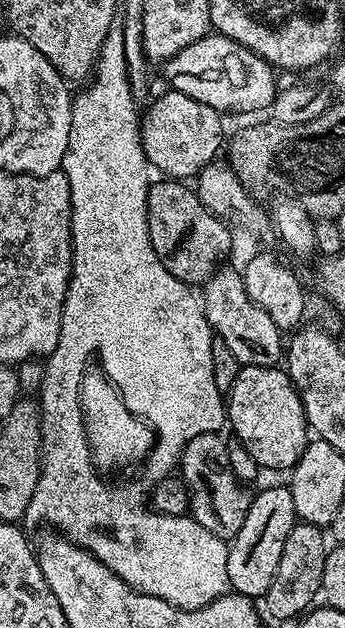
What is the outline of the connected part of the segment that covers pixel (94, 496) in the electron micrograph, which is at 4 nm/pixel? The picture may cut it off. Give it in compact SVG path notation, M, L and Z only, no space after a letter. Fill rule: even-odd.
M115 24L115 25L114 25L114 26L113 26L113 27L111 27L111 28L110 28L110 29L109 29L109 31L108 31L108 32L107 32L107 40L105 40L105 41L104 41L104 42L103 42L103 48L102 48L102 49L101 49L101 55L100 55L100 56L99 56L99 57L97 57L97 65L96 65L96 67L95 67L95 75L94 75L94 76L93 76L93 77L92 77L92 80L91 80L91 83L92 83L92 82L93 82L93 84L92 84L92 85L91 85L91 86L90 86L90 87L89 87L89 88L88 88L88 89L87 89L87 90L86 90L86 91L85 91L85 92L84 92L84 93L83 93L83 94L81 94L81 95L79 95L79 96L78 96L78 95L76 95L76 97L74 97L74 98L73 98L73 115L72 115L72 116L71 116L71 140L70 140L70 141L69 141L69 147L68 147L68 148L67 148L67 152L66 152L66 153L65 153L65 160L64 160L64 163L63 163L63 172L64 172L64 174L65 174L65 175L66 175L66 176L67 176L67 180L68 180L68 181L69 181L69 187L70 187L70 188L71 188L71 212L72 212L72 213L73 213L73 215L72 215L72 216L71 216L71 232L72 232L72 233L73 233L73 277L72 277L72 278L70 278L70 280L69 280L69 291L68 291L68 292L67 292L67 296L66 296L66 297L65 297L65 303L64 303L64 304L63 304L63 316L62 316L62 317L61 317L61 323L60 323L60 324L59 324L59 344L55 344L55 348L54 348L54 349L53 349L53 350L52 350L52 351L51 351L51 352L50 352L50 354L48 354L48 356L47 356L47 357L46 357L46 358L45 358L45 359L44 359L44 363L45 363L45 375L44 375L44 376L43 376L43 380L42 380L42 381L41 381L41 388L40 388L40 391L39 391L39 405L40 405L40 407L41 407L41 475L40 475L40 476L39 476L39 480L38 480L38 481L37 481L37 483L36 483L36 484L35 484L35 496L31 496L31 504L27 504L27 508L26 508L26 509L25 509L25 517L24 517L24 521L25 521L25 522L26 522L26 523L28 523L28 522L30 522L30 524L31 524L31 525L33 525L33 526L37 526L37 525L39 525L39 524L40 524L40 522L46 522L46 524L47 524L47 525L49 525L49 526L46 526L46 527L49 527L49 528L52 528L52 529L53 529L53 530L54 530L54 531L56 531L56 533L59 533L59 534L64 534L64 535L65 535L65 537L66 537L66 538L68 538L68 539L69 539L69 541L70 541L70 542L72 542L72 543L73 543L73 545L75 545L75 546L82 546L82 547L83 547L83 548L84 548L84 549L85 549L85 550L88 550L88 551L89 551L89 553L90 553L90 554L94 554L94 556L95 556L95 557L97 557L97 558L98 558L98 559L99 559L99 560L100 560L100 561L101 561L101 563L102 563L102 564L104 564L104 565L105 565L105 566L106 566L106 567L107 567L107 568L111 568L111 569L112 569L112 570L114 570L114 572L116 572L116 573L117 573L117 575L118 575L118 576L119 576L119 578L120 578L120 579L122 579L122 580L123 580L123 581L124 581L124 582L125 582L125 583L126 583L126 584L128 584L128 585L129 585L129 586L130 586L130 587L132 587L132 589L133 589L133 590L136 590L136 592L138 592L138 593L140 593L140 594L145 594L145 595L151 595L151 596L155 596L155 597L156 597L156 598L159 598L159 599L161 599L161 600L167 600L167 602L168 602L168 603L169 603L169 604L171 604L171 605L172 605L172 606L173 606L173 607L179 607L179 608L180 608L180 610L197 610L197 609L198 609L198 608L199 608L199 607L201 607L201 606L208 606L208 605L209 605L209 603L210 603L210 602L213 602L213 601L214 601L214 600L215 600L215 599L216 599L216 598L219 598L219 597L221 597L221 595L222 595L222 594L224 594L224 593L226 593L226 591L228 591L228 590L229 590L229 589L230 589L230 584L229 584L229 577L228 577L228 576L227 576L227 556L228 556L228 555L229 555L229 548L228 548L228 545L227 545L227 542L226 542L226 539L223 539L223 538L217 538L217 537L215 537L215 535L214 535L214 534L212 534L212 533L211 533L211 532L207 532L207 528L203 528L203 527L202 527L202 526L201 526L201 525L200 525L200 524L198 524L198 522L197 522L197 521L195 521L195 519L194 519L194 518L193 518L193 517L192 517L192 516L188 516L188 515L185 515L185 516L183 516L183 517L167 517L167 516L163 516L163 515L162 515L162 514L161 514L161 513L159 513L159 512L157 512L157 511L156 511L156 510L154 510L154 509L153 509L153 508L152 508L152 507L151 507L151 506L150 506L150 505L149 505L149 498L148 498L148 494L149 494L149 493L150 493L150 492L151 492L151 491L152 491L152 488L153 488L153 486L154 486L154 484L155 484L155 483L157 483L157 482L158 482L158 480L159 480L159 479L160 479L160 478L168 478L168 477L170 477L170 475L172 475L172 474L173 474L173 473L174 473L174 470L175 470L175 469L176 469L176 468L177 468L177 467L180 467L180 464L181 464L181 454L182 454L182 452L183 452L183 451L185 451L185 446L186 446L186 445L187 445L187 443L188 443L188 442L190 442L190 441L191 441L191 440L195 440L195 436L197 436L197 428L201 428L201 430L202 430L202 432L199 432L199 436L203 436L203 435L204 435L204 434L216 434L216 433L218 433L218 431L220 431L220 430L221 430L221 429L222 429L222 428L221 428L221 427L220 427L220 426L221 426L221 425L222 425L222 426L223 426L223 427L224 427L224 426L225 426L225 425L226 425L226 422L227 422L227 402L226 402L226 399L225 399L225 398L224 398L224 397L223 397L223 395L221 395L221 393L220 393L220 392L219 392L219 389L217 389L217 388L215 388L215 375L214 375L214 373L213 373L213 372L212 372L212 344L213 344L213 342L214 342L214 339L215 339L215 335L214 335L214 333L213 333L213 330L212 330L212 328L211 328L211 327L210 327L210 326L209 326L209 321L208 321L208 320L207 320L207 316L206 316L206 315L205 315L205 308L204 308L204 305L203 305L203 302L202 302L202 299L201 299L201 298L200 298L200 297L198 297L198 295L197 295L197 298L196 298L196 296L195 296L195 295L193 295L193 294L196 294L196 293L195 293L195 290L194 290L194 287L192 287L192 286L190 286L190 285L189 285L189 283L188 283L188 282L180 282L180 280L179 280L179 279L178 279L178 278L176 278L176 277L175 277L175 276L171 276L171 272L167 272L167 268L163 268L163 264L162 264L162 263L161 263L161 261L160 261L160 260L159 260L159 256L155 256L155 252L154 252L154 251L153 251L153 248L152 248L152 246L151 246L151 236L150 236L150 235L149 235L149 233L148 233L148 232L147 232L147 196L148 196L148 195L149 195L149 187L150 187L150 185L151 185L151 177L150 177L150 178L149 178L149 174L150 174L150 175L151 175L151 167L150 167L150 165L149 165L149 161L147 161L147 159L146 159L146 158L145 158L145 153L144 153L144 152L143 152L143 148L142 148L142 147L141 147L141 124L140 124L140 121L139 121L139 102L138 102L138 99L136 99L136 98L134 98L134 96L133 96L133 93L132 93L132 92L131 92L131 84L130 84L130 83L129 83L129 69L128 69L128 68L127 68L127 60L126 60L126 59L125 59L125 53L124 53L124 52L123 52L123 28L122 28L122 27L121 27L121 25L120 25L120 24ZM93 353L97 353L97 358L98 358L98 360L99 360L99 361L101 361L101 363L99 363L99 369L100 369L100 371L101 371L101 373L102 373L102 374L104 374L104 375L105 375L105 377L106 377L106 378L108 378L108 379L109 379L109 381L110 381L110 382L112 382L112 383L113 383L113 385L114 385L114 386L116 386L116 387L117 387L117 393L118 393L118 394L120 394L120 396L121 396L121 398L122 398L122 400L123 400L123 401L125 401L125 403L126 403L126 404L127 404L127 408L128 408L128 409L129 409L129 411L130 411L130 412L132 412L132 414L133 414L133 415L135 415L135 416L136 416L136 417L137 417L137 418L142 418L142 419L143 419L143 420L144 420L144 422L146 422L146 424L147 424L147 425L148 425L148 426L149 426L149 428L150 428L150 430L152 430L152 431L153 431L153 433L154 433L154 435L155 435L155 441L154 441L154 443L153 443L153 447L152 447L152 448L151 448L151 449L149 449L149 452L148 452L148 454L146 454L146 455L145 455L145 457L144 457L144 459L143 459L143 467L144 467L144 466L145 466L145 472L141 472L141 471L139 471L139 470L137 470L137 469L134 469L134 470L129 470L129 467L128 467L128 466L126 466L126 465L125 465L125 464L122 464L122 466L102 466L102 468L100 468L100 469L99 469L99 470L98 470L98 469L96 469L96 468L95 468L95 467L94 467L94 465L93 465L93 453L92 453L92 452L90 452L90 451L89 451L89 441L88 441L88 440L87 440L87 436L86 436L86 435L85 435L85 421L84 421L84 420L83 420L83 419L82 419L82 418L81 418L81 381L82 381L82 380L83 380L83 376L84 376L84 375L85 375L85 371L86 371L86 369L87 369L87 367L88 367L88 366L89 366L89 365L90 365L90 362L89 362L89 357L91 357L91 356L92 356L92 354L93 354Z

